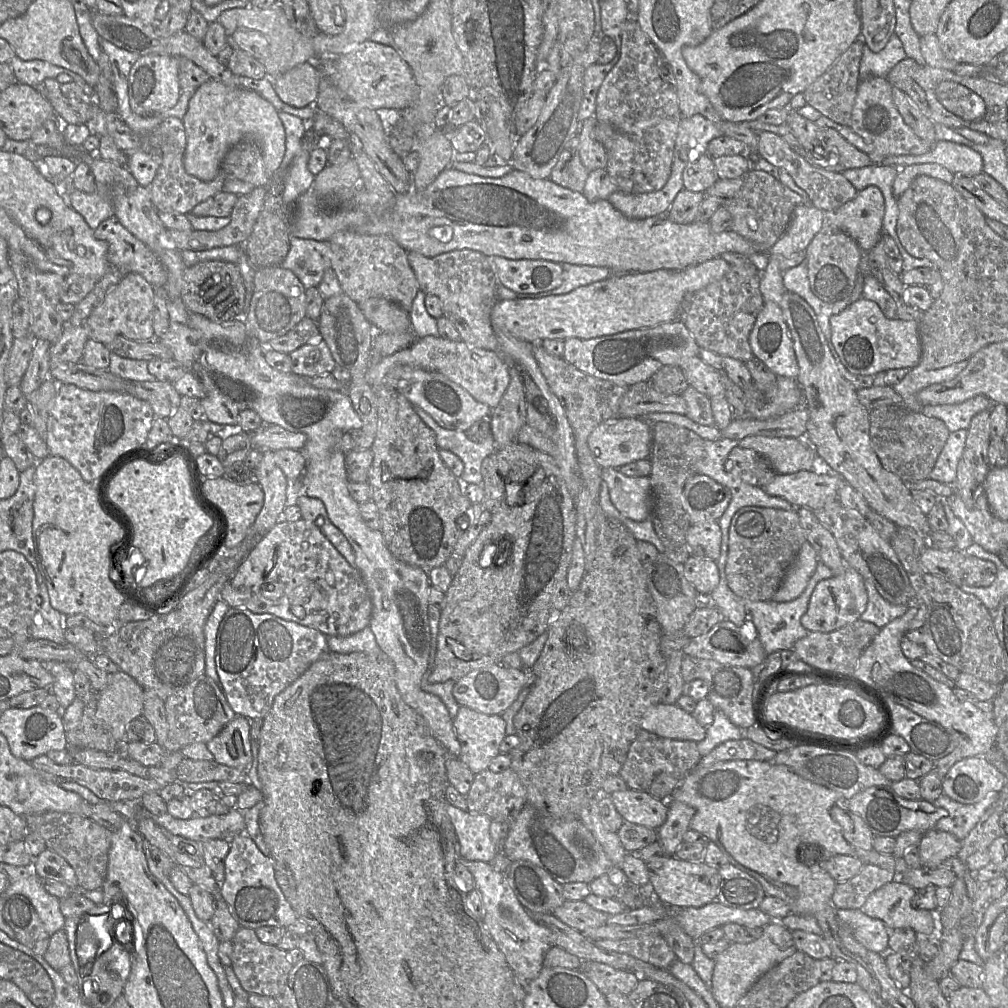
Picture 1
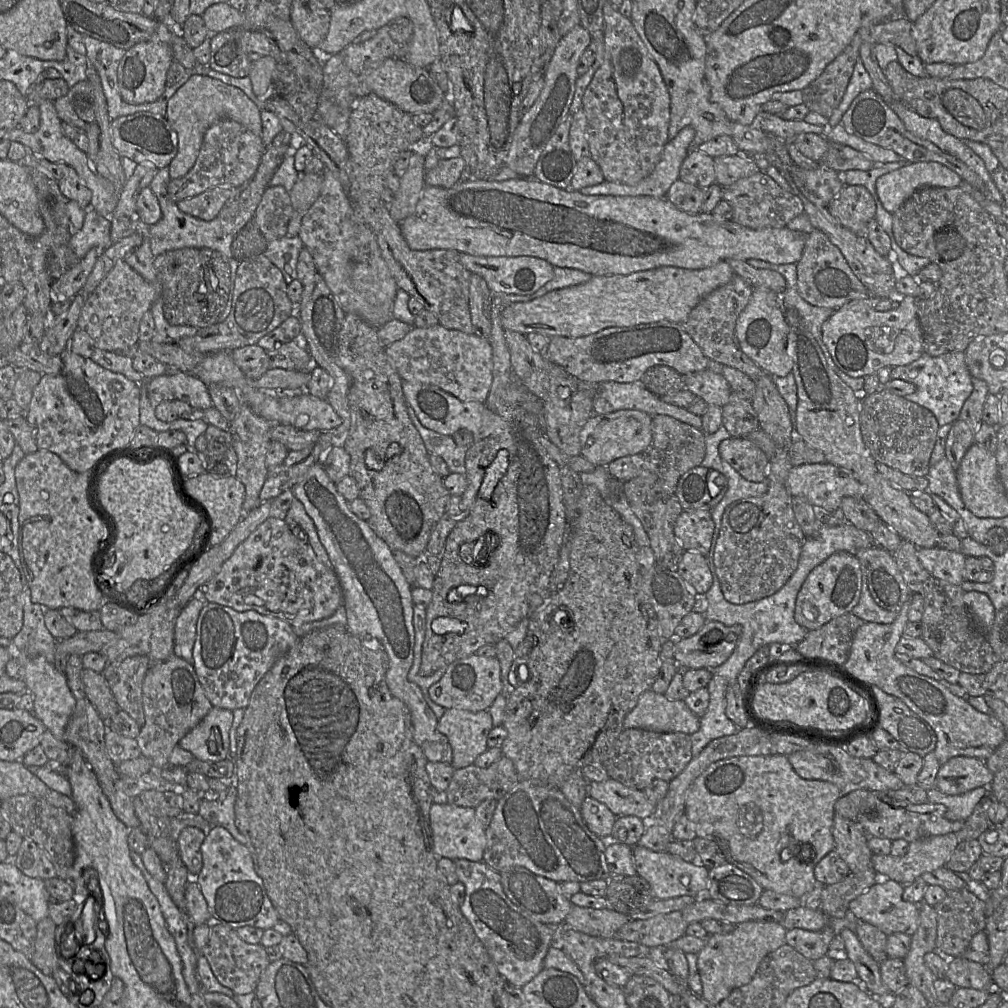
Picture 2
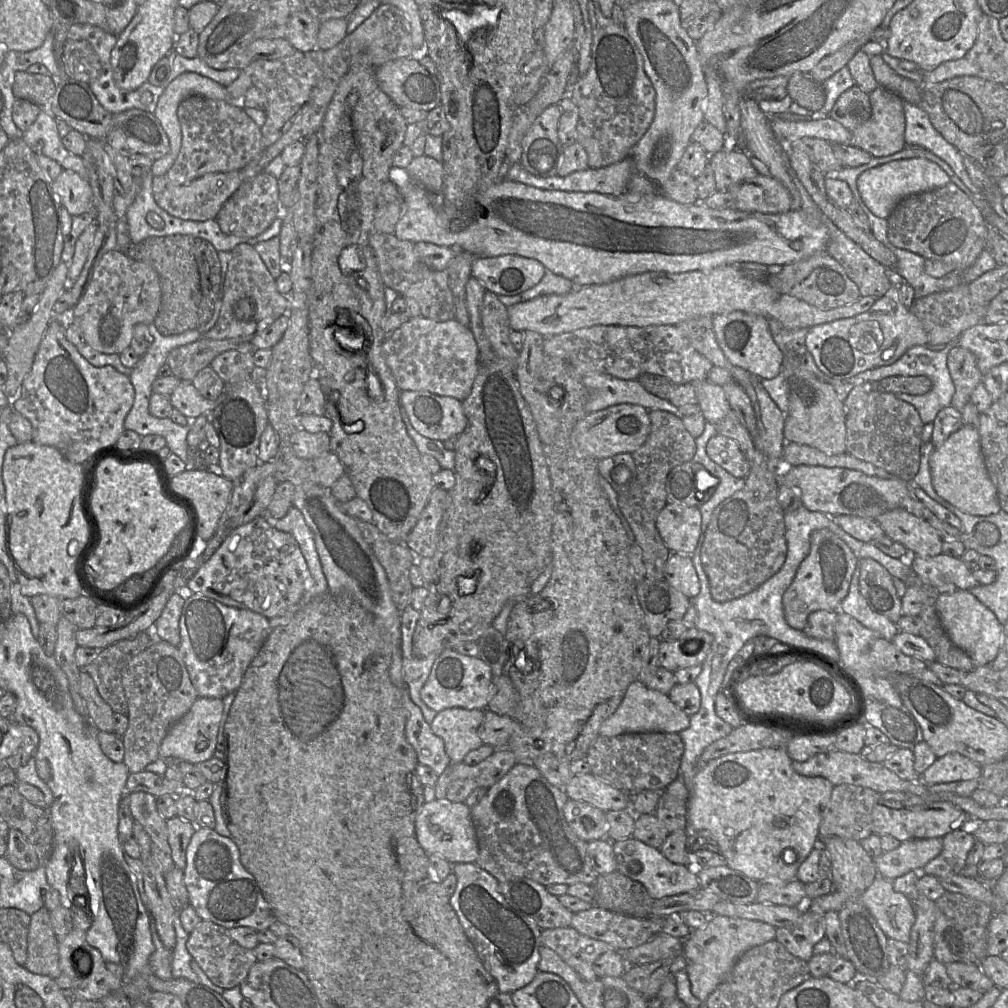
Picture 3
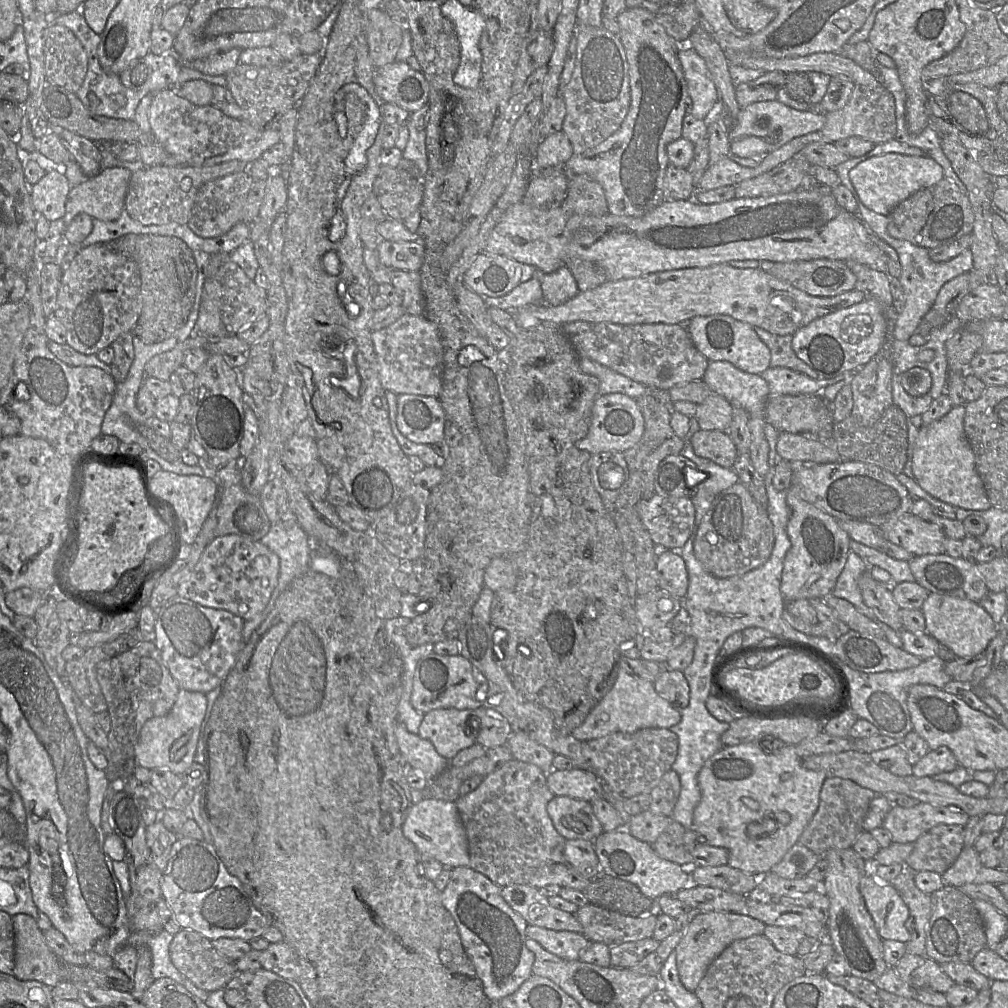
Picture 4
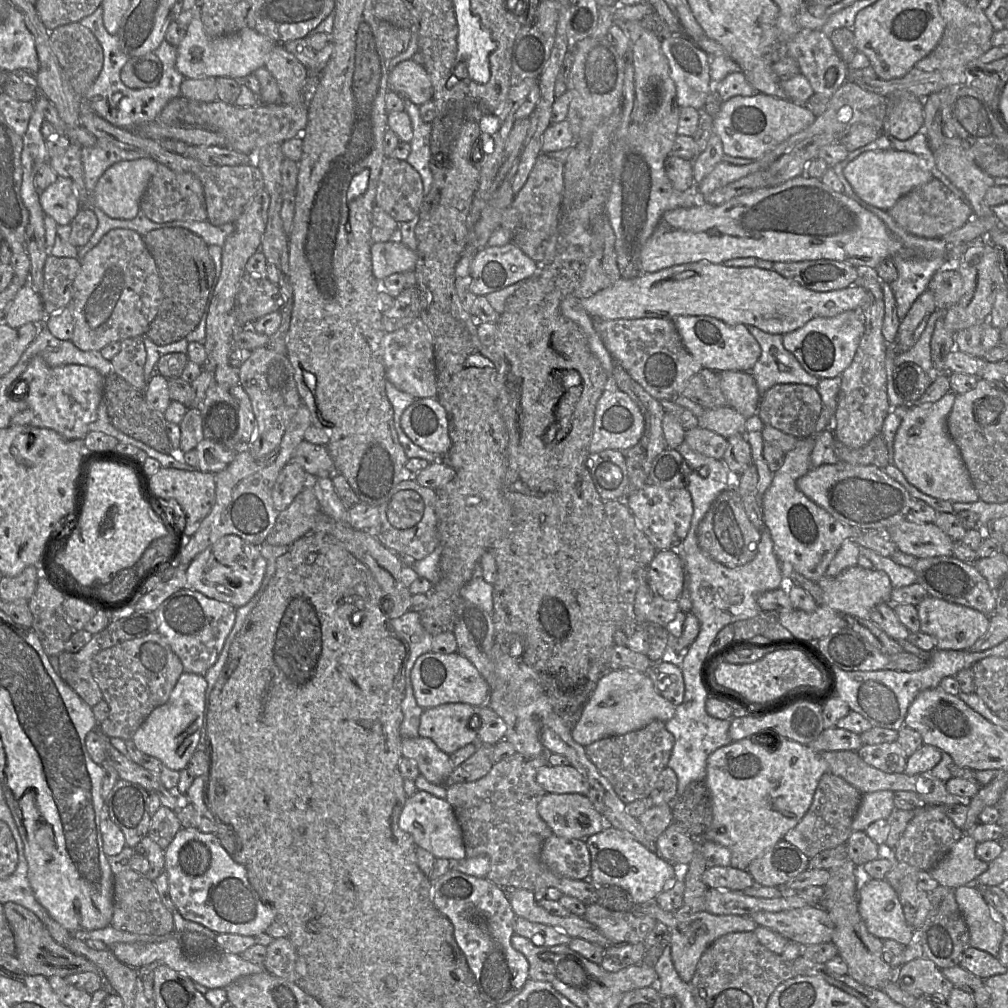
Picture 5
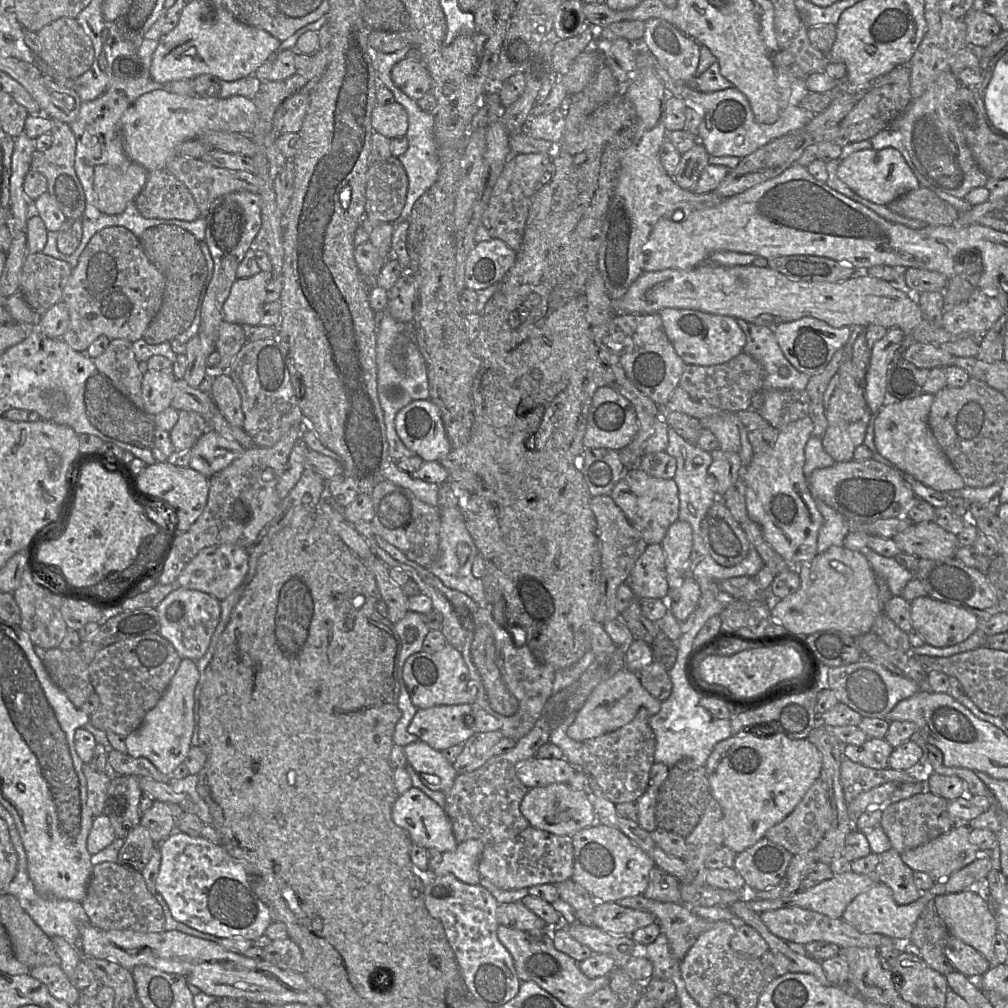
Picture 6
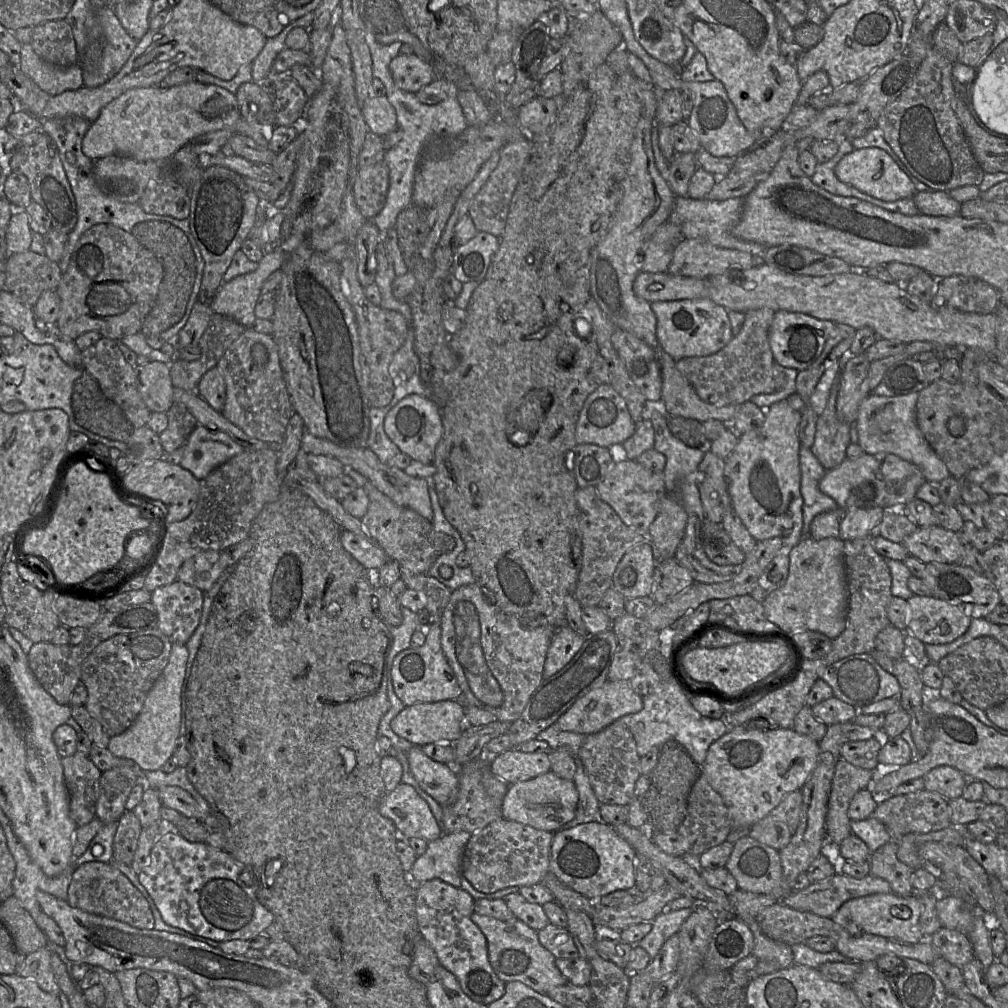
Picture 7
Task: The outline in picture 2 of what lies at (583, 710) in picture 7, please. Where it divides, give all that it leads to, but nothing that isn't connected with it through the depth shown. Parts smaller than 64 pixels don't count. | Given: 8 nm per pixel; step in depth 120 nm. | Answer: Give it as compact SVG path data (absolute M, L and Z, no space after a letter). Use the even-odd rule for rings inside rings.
M648 690L640 695L635 708L625 717L623 726L625 729L691 735L699 730L700 718L684 701L671 700Z

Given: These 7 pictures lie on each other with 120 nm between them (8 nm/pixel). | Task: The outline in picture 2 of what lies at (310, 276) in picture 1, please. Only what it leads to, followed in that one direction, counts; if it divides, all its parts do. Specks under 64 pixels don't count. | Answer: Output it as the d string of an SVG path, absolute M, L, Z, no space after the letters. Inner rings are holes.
M285 235L268 242L263 255L283 274L286 283L297 279L299 254L305 248L298 236Z

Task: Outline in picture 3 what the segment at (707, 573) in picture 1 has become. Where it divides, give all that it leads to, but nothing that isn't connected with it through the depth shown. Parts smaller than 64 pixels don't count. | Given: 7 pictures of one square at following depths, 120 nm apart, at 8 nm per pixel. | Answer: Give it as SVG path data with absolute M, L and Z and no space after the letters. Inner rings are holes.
M672 553L669 557L664 579L689 599L700 592L700 582L691 555Z

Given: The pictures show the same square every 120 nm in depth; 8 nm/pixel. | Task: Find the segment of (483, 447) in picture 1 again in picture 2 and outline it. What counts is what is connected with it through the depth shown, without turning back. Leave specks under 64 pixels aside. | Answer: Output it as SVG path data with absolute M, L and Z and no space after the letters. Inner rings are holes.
M408 405L407 411L420 433L428 453L443 458L451 473L465 474L467 447L457 445L453 436L440 434L424 427L411 406Z

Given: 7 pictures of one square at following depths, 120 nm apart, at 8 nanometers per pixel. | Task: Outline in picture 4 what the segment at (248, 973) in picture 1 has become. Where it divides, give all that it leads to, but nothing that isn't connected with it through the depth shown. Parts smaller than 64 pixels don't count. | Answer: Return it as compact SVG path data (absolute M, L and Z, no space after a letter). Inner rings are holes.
M182 928L174 935L170 945L170 958L175 967L198 987L209 992L224 988L238 972L237 961L222 954L213 944L213 940L201 932Z

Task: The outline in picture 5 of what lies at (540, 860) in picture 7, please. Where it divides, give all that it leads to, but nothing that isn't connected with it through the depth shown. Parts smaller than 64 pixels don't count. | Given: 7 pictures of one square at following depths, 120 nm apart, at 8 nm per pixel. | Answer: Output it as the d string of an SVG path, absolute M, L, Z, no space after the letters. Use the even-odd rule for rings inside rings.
M548 837L541 849L540 859L554 873L570 879L589 879L590 852L584 839Z

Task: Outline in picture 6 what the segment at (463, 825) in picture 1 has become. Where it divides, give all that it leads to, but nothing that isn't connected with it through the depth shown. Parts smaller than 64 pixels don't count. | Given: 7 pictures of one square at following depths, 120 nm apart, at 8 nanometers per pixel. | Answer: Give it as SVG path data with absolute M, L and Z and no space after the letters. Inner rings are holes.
M414 786L399 795L392 808L392 819L408 832L413 844L425 849L435 848L444 853L455 850L458 845L445 809Z

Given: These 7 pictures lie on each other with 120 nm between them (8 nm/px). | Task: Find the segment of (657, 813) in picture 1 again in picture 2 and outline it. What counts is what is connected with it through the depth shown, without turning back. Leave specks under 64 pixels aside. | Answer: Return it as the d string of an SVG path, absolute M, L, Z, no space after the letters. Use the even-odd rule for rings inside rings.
M611 778L589 782L588 796L605 804L616 817L636 816L649 821L655 809L643 790L631 789Z

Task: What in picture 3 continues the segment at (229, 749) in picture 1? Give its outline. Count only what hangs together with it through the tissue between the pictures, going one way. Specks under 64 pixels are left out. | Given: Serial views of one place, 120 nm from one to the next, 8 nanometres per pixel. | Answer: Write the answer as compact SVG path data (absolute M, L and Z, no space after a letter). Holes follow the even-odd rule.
M199 696L189 711L167 732L159 748L159 757L178 758L191 764L204 762L214 757L223 713L222 699Z

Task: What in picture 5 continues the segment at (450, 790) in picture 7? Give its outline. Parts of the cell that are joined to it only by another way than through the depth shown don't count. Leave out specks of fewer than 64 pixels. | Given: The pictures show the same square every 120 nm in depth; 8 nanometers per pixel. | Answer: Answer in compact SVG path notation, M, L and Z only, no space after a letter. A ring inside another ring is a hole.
M421 736L403 738L401 744L403 757L417 765L420 775L433 784L444 785L454 769L447 753L440 750L430 738Z

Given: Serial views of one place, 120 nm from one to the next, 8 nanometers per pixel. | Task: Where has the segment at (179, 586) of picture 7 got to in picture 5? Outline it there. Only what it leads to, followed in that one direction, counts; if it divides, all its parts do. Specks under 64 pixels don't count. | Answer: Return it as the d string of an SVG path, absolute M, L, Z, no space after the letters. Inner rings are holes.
M185 588L167 598L153 613L157 619L157 632L178 656L184 671L203 677L217 661L236 620L236 609L232 605Z

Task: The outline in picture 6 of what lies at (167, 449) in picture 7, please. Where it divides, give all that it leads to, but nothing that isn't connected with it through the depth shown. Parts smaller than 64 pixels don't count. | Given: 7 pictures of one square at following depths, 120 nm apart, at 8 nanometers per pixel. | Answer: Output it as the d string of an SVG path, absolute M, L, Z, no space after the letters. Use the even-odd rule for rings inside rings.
M190 410L179 411L178 420L170 431L174 452L191 450L207 429L206 421L197 412Z

